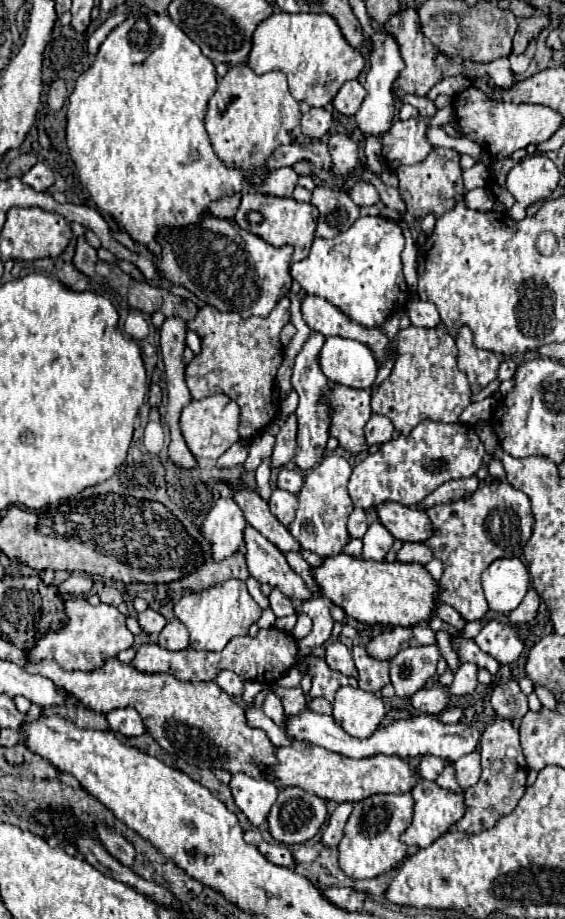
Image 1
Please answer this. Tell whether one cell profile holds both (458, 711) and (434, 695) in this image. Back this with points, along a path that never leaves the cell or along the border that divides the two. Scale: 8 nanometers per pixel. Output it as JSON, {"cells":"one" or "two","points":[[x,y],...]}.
{"cells":"two","points":[[438,717],[445,709],[448,709],[453,704]]}

